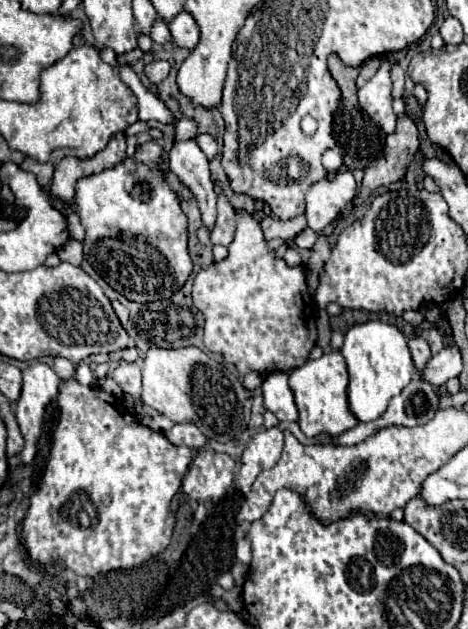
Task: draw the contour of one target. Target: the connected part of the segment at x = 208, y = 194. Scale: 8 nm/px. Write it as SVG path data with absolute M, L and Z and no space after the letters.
M175 141L169 151L169 167L177 179L195 193L203 225L211 231L217 219L217 195L209 177L209 161L195 141Z

